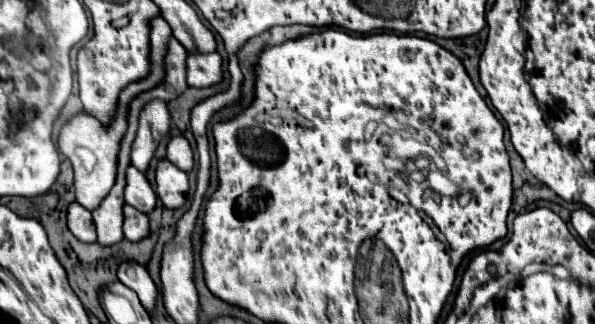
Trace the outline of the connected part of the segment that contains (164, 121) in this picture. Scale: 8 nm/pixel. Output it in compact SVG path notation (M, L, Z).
M152 100L140 114L140 128L138 136L132 146L132 164L140 172L148 172L150 160L154 158L154 152L160 144L160 140L170 138L172 130L172 116L162 100Z

